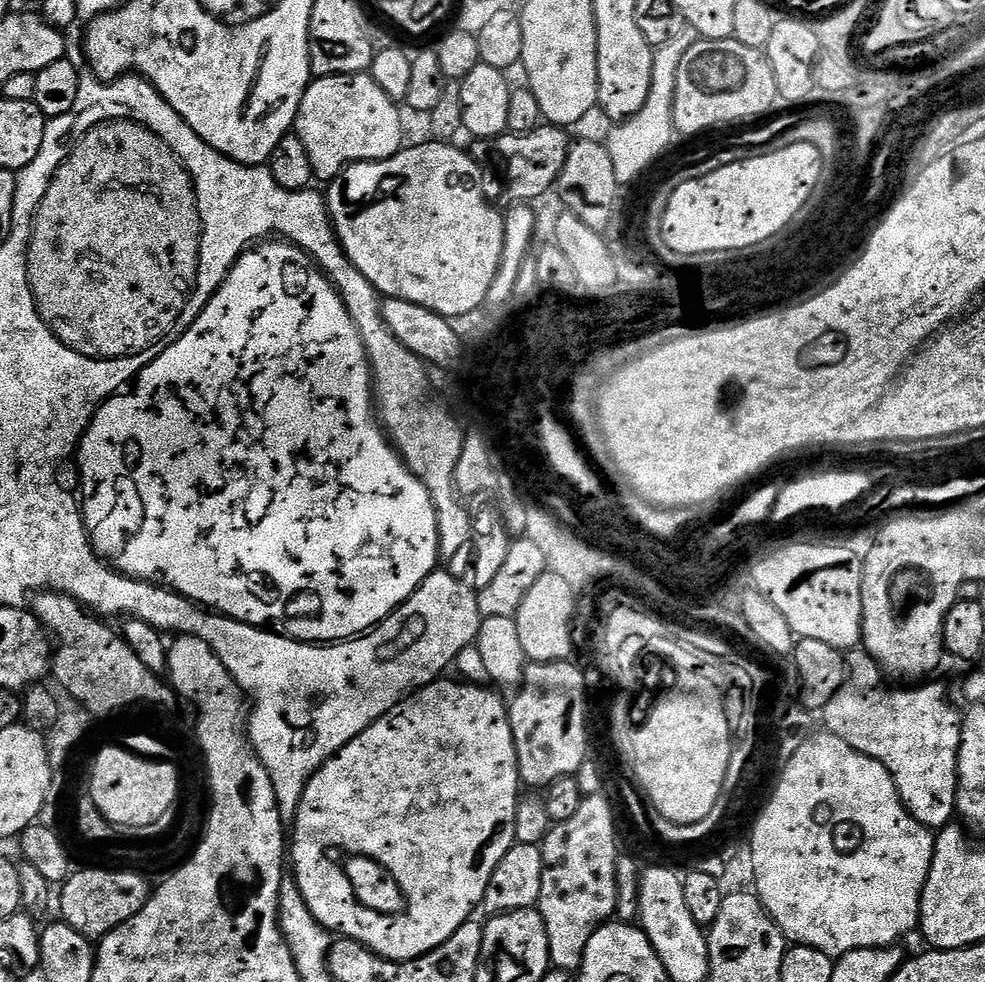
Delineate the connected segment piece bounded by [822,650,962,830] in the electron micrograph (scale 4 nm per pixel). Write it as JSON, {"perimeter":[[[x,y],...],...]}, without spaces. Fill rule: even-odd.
{"perimeter":[[[852,650],[846,656],[846,679],[844,685],[838,690],[838,694],[834,694],[834,698],[830,698],[830,702],[822,709],[824,716],[823,727],[830,734],[834,734],[838,738],[842,738],[850,746],[854,746],[854,750],[858,750],[862,754],[866,754],[870,758],[874,758],[878,762],[882,762],[882,766],[886,766],[886,770],[890,770],[890,774],[894,778],[894,786],[900,795],[900,801],[906,806],[906,810],[912,815],[922,826],[939,830],[948,827],[953,823],[954,817],[957,815],[956,810],[956,791],[958,790],[958,758],[960,757],[960,743],[962,742],[962,712],[952,705],[952,700],[948,697],[948,692],[940,684],[928,684],[932,682],[920,682],[915,686],[892,686],[896,688],[887,688],[886,677],[881,672],[876,660],[869,652],[863,650]]]}

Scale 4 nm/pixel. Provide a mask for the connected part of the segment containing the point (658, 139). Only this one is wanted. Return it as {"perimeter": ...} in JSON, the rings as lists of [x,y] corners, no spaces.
{"perimeter":[[[686,30],[670,42],[655,45],[652,54],[652,77],[650,78],[650,94],[646,98],[646,106],[638,110],[629,120],[619,121],[616,128],[606,139],[608,157],[614,166],[614,174],[620,186],[632,184],[668,147],[672,144],[674,129],[672,127],[672,107],[674,106],[674,82],[678,74],[678,66],[682,62],[682,54],[694,46],[697,39],[695,32]]]}

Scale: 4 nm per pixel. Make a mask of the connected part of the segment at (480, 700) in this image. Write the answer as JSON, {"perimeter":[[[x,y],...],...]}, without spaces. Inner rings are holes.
{"perimeter":[[[448,679],[433,680],[405,695],[385,716],[378,718],[378,722],[362,730],[362,734],[358,734],[358,738],[348,743],[339,754],[331,756],[317,770],[314,778],[310,778],[290,828],[290,872],[298,890],[302,890],[302,898],[306,898],[306,906],[310,906],[310,914],[314,914],[314,918],[318,918],[318,922],[322,922],[322,926],[337,937],[357,940],[387,960],[413,960],[425,956],[430,950],[442,946],[446,938],[455,934],[458,926],[473,919],[475,912],[472,911],[483,905],[486,882],[490,882],[494,866],[502,862],[502,854],[516,843],[514,814],[516,802],[522,795],[522,781],[509,705],[505,701],[503,704],[491,687],[479,688],[476,684],[459,684]]]}

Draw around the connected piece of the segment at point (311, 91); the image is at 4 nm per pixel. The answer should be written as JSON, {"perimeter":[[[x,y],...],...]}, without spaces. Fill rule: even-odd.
{"perimeter":[[[371,74],[313,79],[298,106],[294,125],[294,135],[306,146],[313,177],[331,182],[350,164],[385,160],[400,151],[405,143],[404,128],[396,108],[397,101],[388,97]]]}

